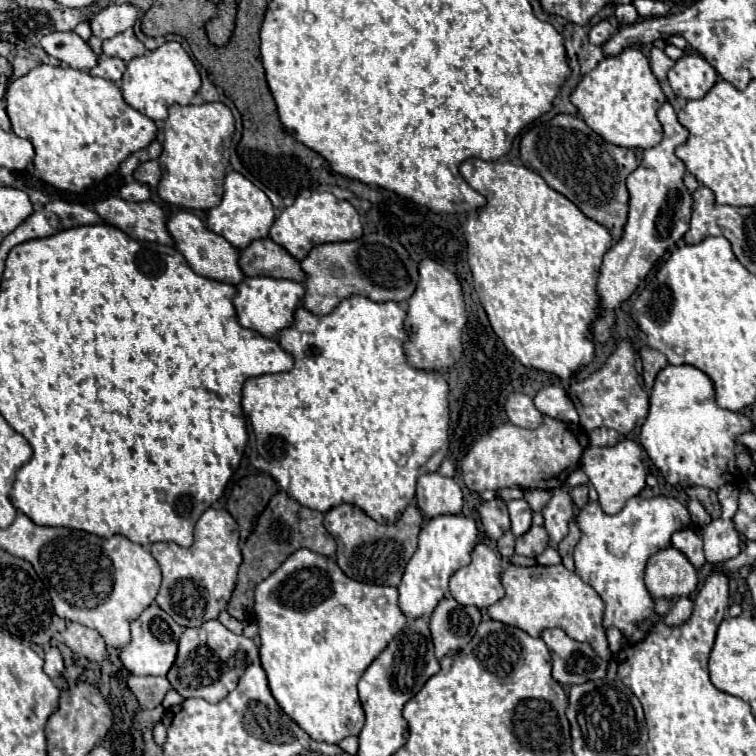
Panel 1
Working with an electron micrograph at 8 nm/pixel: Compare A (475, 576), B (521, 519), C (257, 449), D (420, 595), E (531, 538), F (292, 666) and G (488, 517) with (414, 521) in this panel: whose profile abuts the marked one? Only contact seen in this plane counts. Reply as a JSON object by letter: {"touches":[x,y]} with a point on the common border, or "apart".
{"A":"apart","B":"apart","C":{"touches":[368,514]},"D":{"touches":[412,554]},"E":"apart","F":{"touches":[360,580]},"G":"apart"}

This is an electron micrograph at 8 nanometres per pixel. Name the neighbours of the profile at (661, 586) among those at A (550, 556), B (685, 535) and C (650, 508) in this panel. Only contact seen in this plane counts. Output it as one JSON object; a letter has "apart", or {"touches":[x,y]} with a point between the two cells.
{"A":"apart","B":{"touches":[685,557]},"C":{"touches":[644,571]}}

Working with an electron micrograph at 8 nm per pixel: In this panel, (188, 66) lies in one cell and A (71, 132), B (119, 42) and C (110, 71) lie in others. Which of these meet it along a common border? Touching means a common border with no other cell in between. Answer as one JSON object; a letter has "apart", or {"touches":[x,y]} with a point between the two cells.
{"A":{"touches":[133,107]},"B":{"touches":[137,56]},"C":{"touches":[122,74]}}

